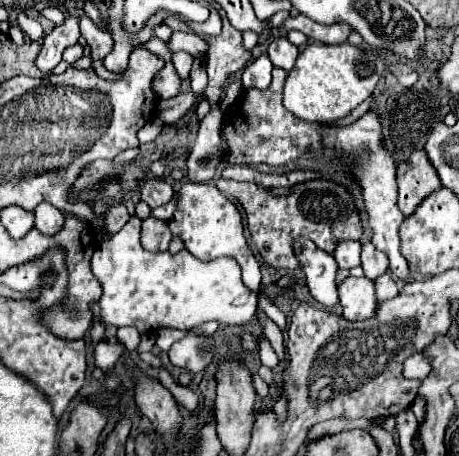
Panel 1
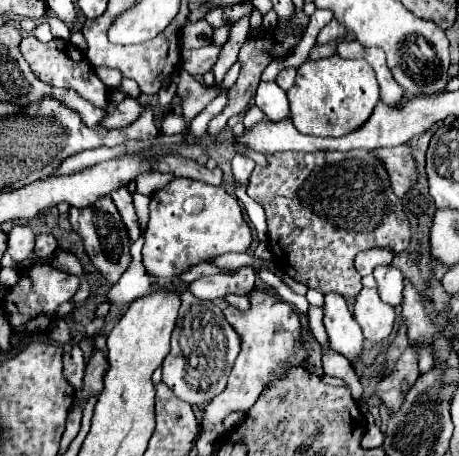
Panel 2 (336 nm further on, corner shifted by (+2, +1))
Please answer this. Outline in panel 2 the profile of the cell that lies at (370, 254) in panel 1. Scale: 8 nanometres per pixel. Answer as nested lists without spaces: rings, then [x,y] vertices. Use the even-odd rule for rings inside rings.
[[[388,265],[388,267],[378,267],[374,271],[374,279],[378,283],[378,293],[380,293],[380,299],[392,307],[398,307],[402,305],[402,291],[404,291],[404,277],[402,273]]]

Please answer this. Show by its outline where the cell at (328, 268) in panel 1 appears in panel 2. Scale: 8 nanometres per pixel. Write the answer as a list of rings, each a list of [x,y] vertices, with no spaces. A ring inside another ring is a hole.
[[[338,293],[326,295],[324,327],[332,349],[342,357],[346,357],[350,363],[356,363],[362,355],[364,337],[362,337],[360,325],[348,311],[344,297],[338,297]]]

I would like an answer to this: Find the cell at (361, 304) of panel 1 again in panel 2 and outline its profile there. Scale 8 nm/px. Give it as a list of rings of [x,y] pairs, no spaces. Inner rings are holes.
[[[362,289],[360,295],[356,297],[356,307],[354,307],[354,319],[362,327],[364,339],[370,343],[382,343],[388,339],[394,327],[394,307],[386,305],[380,301],[376,289]]]

